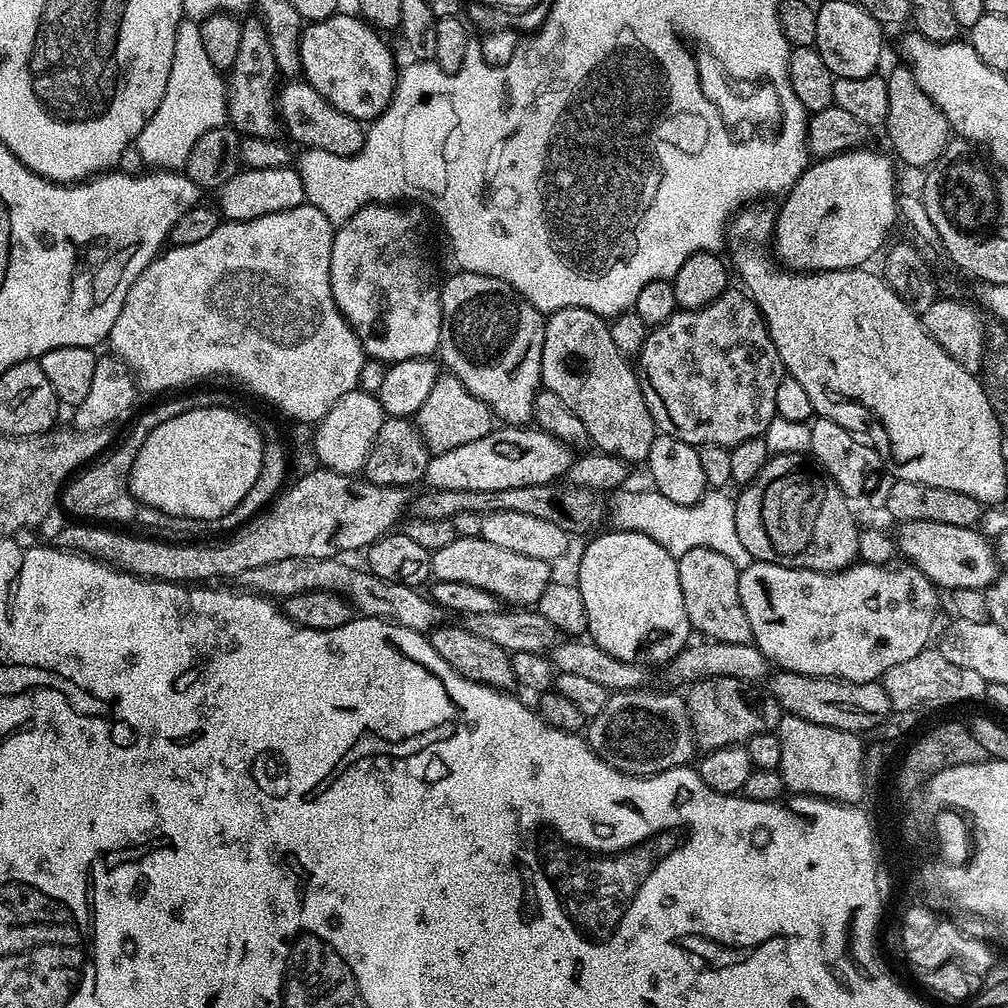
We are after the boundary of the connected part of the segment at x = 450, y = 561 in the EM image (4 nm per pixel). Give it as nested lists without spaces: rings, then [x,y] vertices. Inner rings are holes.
[[[457,536],[450,546],[442,546],[442,550],[432,553],[432,576],[446,582],[466,582],[469,586],[478,586],[490,594],[494,594],[508,606],[539,605],[542,594],[553,583],[553,565],[542,558],[529,558],[527,554],[518,554],[514,550],[506,550],[502,546],[494,546],[494,542],[486,542],[480,536]]]

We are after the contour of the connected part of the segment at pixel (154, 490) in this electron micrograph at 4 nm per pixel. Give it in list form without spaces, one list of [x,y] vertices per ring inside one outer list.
[[[224,407],[186,410],[177,417],[166,418],[166,422],[150,431],[146,442],[142,442],[142,450],[138,450],[138,458],[134,460],[128,479],[128,489],[143,507],[145,504],[148,508],[157,508],[168,518],[220,522],[242,502],[242,498],[249,496],[251,487],[258,485],[259,472],[263,468],[260,425],[242,413]]]

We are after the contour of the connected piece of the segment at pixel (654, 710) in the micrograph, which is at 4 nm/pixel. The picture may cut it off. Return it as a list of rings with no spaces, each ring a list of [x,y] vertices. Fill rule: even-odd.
[[[633,690],[631,692],[618,692],[612,695],[609,695],[608,701],[606,702],[606,706],[602,710],[602,714],[598,714],[597,716],[591,717],[587,721],[586,724],[586,739],[596,753],[603,758],[606,763],[612,768],[617,768],[619,772],[623,772],[625,776],[653,776],[654,774],[658,774],[662,770],[670,770],[671,768],[675,768],[677,766],[684,766],[689,763],[688,760],[692,755],[695,757],[698,752],[698,747],[696,744],[696,739],[693,736],[692,731],[692,719],[689,716],[688,712],[688,701],[685,699],[683,695],[675,696],[675,691],[672,690],[664,690],[668,692],[646,692],[648,690]]]

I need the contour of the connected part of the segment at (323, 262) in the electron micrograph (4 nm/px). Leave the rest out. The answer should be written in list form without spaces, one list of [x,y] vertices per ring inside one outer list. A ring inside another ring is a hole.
[[[305,202],[290,210],[268,212],[262,218],[221,222],[214,234],[202,238],[202,242],[190,242],[190,246],[172,246],[161,251],[160,255],[150,262],[150,266],[146,266],[146,270],[138,274],[134,286],[130,286],[126,302],[122,302],[122,310],[118,313],[118,322],[114,322],[107,338],[107,343],[112,344],[111,351],[135,376],[137,385],[143,391],[144,388],[148,392],[164,392],[167,388],[180,390],[185,386],[195,385],[192,384],[195,380],[204,380],[207,376],[233,376],[234,379],[241,380],[254,395],[269,400],[278,411],[285,412],[290,418],[289,421],[315,425],[331,410],[334,402],[342,398],[342,394],[357,391],[358,374],[362,374],[366,359],[356,331],[348,325],[346,318],[338,310],[334,294],[330,290],[330,270],[334,267],[332,231],[334,225],[326,218],[326,214]]]

